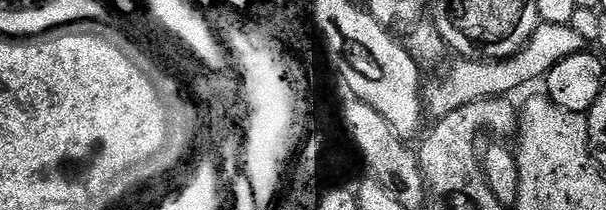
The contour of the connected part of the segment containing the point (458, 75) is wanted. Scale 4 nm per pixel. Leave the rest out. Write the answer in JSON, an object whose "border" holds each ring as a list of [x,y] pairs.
{"border":[[[538,21],[535,32],[529,37],[529,43],[510,58],[504,60],[457,60],[446,74],[441,74],[433,83],[423,90],[423,106],[433,113],[434,119],[441,118],[447,112],[455,112],[455,108],[478,102],[480,98],[503,98],[512,95],[512,90],[525,86],[528,82],[544,79],[545,75],[567,56],[575,56],[586,49],[587,43],[579,32],[569,25],[551,24]]]}

